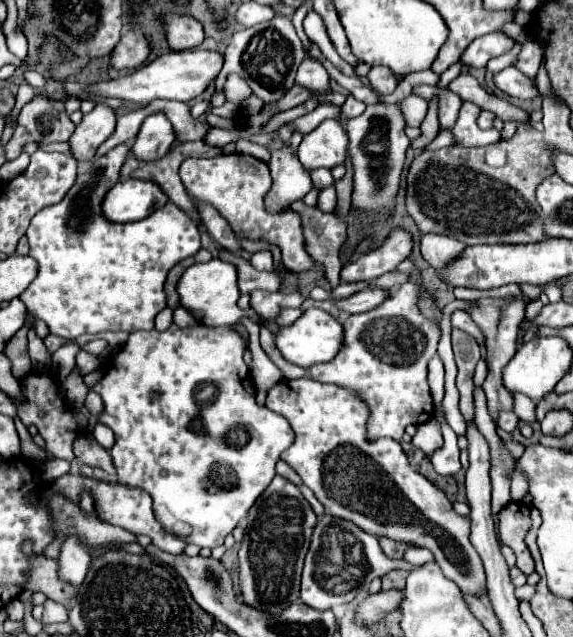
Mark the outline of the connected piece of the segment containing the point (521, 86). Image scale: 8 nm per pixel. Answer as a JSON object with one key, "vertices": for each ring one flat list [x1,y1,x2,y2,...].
{"vertices":[[506,67,498,75,494,75,494,81,500,91,504,91,506,95,516,97,516,99,534,99,540,95,534,81,528,79,526,75,522,75,516,67]]}

